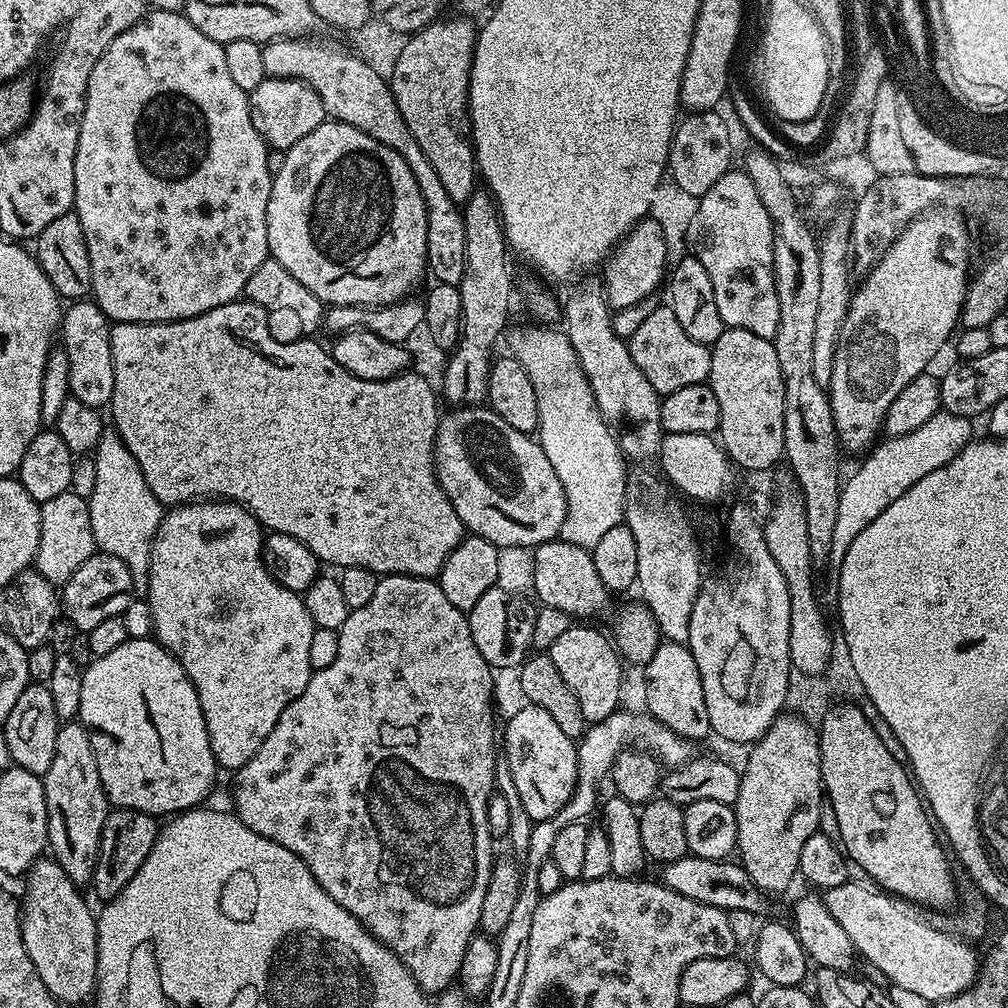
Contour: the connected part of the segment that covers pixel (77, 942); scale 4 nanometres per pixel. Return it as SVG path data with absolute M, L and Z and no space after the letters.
M41 858L26 873L28 889L22 896L20 929L26 954L38 970L38 978L61 1005L91 1001L96 990L98 966L97 913L88 909L81 889L54 858Z

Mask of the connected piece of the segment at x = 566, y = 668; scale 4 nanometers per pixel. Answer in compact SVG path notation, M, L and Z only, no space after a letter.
M573 626L554 641L554 646L546 654L558 666L558 674L582 706L582 714L589 725L610 718L620 707L620 664L622 657L616 651L613 641L608 640L596 628Z

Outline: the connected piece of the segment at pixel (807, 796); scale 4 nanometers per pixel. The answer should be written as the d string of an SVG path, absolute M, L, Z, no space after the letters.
M781 714L777 716L775 722L766 730L766 734L755 744L751 745L748 761L742 764L740 774L740 785L738 786L738 798L735 802L736 821L738 822L738 834L736 835L736 846L738 849L739 863L743 864L746 874L751 878L752 883L765 893L780 892L783 888L788 888L792 884L792 879L797 879L800 871L800 859L802 858L802 846L806 846L806 838L810 838L821 827L820 824L820 807L826 803L824 794L824 779L822 778L822 766L820 765L820 738L815 727L812 728L803 715L788 716Z

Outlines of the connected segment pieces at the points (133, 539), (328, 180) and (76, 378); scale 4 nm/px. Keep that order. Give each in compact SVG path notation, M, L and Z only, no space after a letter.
M105 431L92 456L96 466L95 485L87 499L91 533L97 549L125 561L132 576L135 597L143 597L149 586L149 558L153 539L163 520L164 505L154 496L141 467L115 431Z
M325 119L306 138L302 138L295 146L286 151L286 162L282 170L272 177L272 189L270 190L270 202L266 206L266 238L268 239L268 251L271 259L277 260L306 290L310 290L325 305L335 306L338 304L363 304L365 306L379 306L381 304L397 304L405 299L408 292L423 276L426 276L428 266L428 251L426 250L426 206L420 193L418 182L410 170L407 162L396 153L390 146L382 146L370 134L358 130L349 124L343 124L341 120Z
M85 298L63 309L59 335L64 336L62 347L70 362L70 396L87 408L97 410L111 405L114 394L114 358L110 346L112 324L95 299Z

